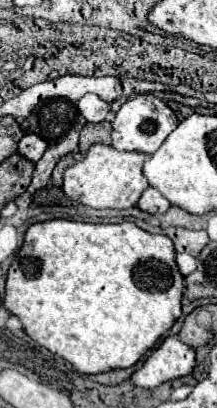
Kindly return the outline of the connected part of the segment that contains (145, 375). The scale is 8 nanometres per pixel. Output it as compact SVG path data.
M167 336L133 374L131 382L139 388L157 388L163 382L191 374L195 364L195 350L177 336Z

